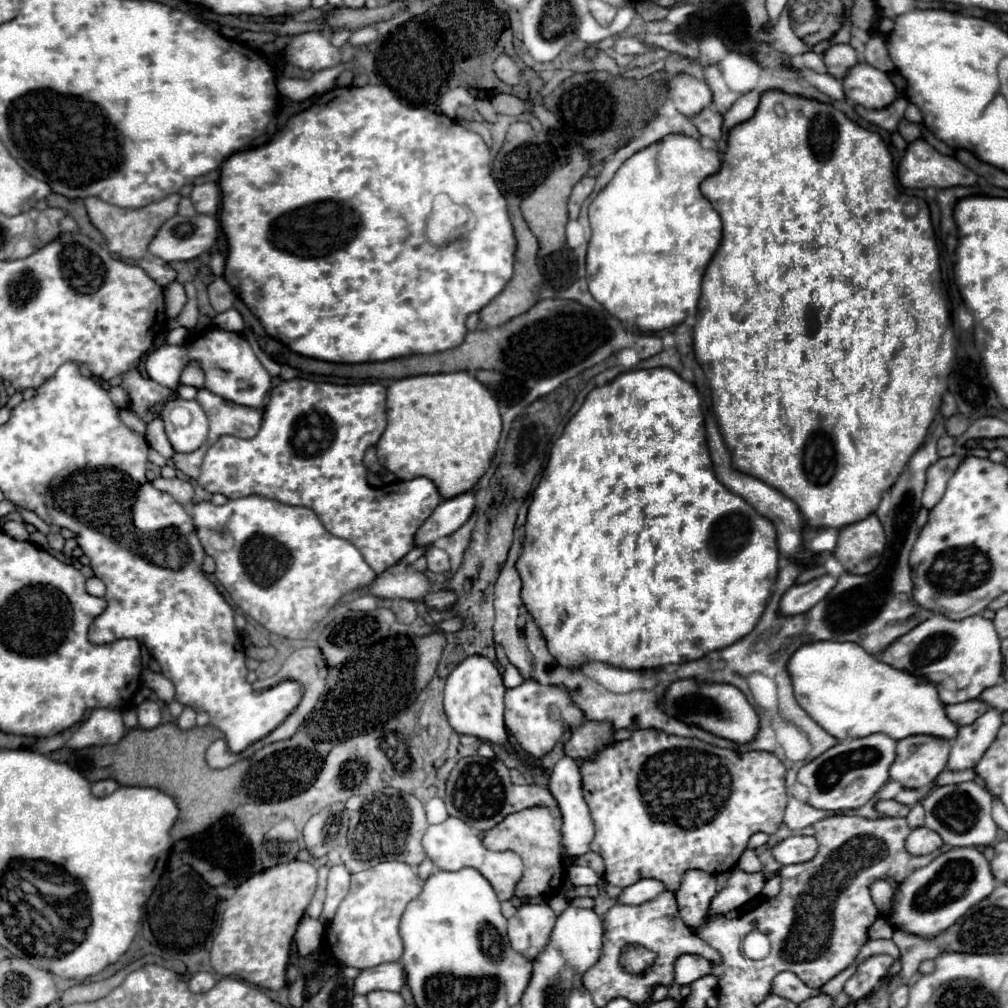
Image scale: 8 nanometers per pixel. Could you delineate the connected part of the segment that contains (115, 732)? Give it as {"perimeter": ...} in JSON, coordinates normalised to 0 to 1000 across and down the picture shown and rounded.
{"perimeter":[[[111,702],[91,704],[89,712],[81,716],[65,734],[67,742],[85,742],[95,738],[115,738],[123,730],[121,706]]]}

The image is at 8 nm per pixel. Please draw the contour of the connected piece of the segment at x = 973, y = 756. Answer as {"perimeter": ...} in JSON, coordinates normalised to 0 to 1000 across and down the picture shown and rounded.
{"perimeter":[[[982,702],[982,706],[972,710],[966,718],[960,718],[956,722],[952,720],[948,734],[944,734],[940,764],[952,766],[966,762],[968,756],[972,756],[972,752],[980,744],[980,740],[988,734],[992,720],[992,706],[986,702]]]}

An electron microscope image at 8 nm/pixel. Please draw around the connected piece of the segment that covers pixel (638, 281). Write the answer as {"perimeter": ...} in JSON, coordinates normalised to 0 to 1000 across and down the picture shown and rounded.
{"perimeter":[[[663,133],[625,155],[603,185],[585,202],[585,242],[583,242],[583,286],[607,313],[635,327],[653,329],[677,321],[681,313],[690,312],[698,268],[716,236],[712,210],[694,190],[698,177],[714,171],[716,155],[700,149],[690,137]]]}

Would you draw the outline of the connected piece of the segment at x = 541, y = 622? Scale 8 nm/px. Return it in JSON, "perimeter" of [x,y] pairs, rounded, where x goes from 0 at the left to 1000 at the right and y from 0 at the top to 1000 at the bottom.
{"perimeter":[[[647,365],[615,371],[609,379],[589,385],[577,405],[565,415],[558,433],[550,438],[544,462],[530,486],[522,516],[520,542],[512,558],[512,565],[518,573],[520,599],[524,601],[528,613],[532,613],[532,621],[540,625],[544,645],[548,645],[548,651],[558,661],[573,663],[579,657],[601,657],[611,663],[643,665],[665,657],[694,655],[702,647],[716,645],[738,633],[738,629],[744,629],[746,621],[750,621],[760,603],[764,581],[770,577],[772,552],[770,526],[766,518],[754,512],[738,494],[722,488],[722,484],[718,484],[706,470],[698,413],[690,385],[665,365]]]}

